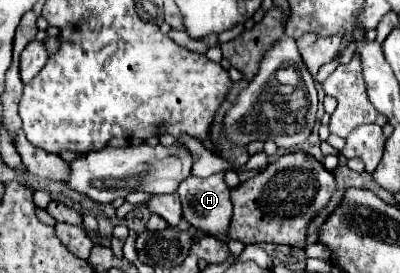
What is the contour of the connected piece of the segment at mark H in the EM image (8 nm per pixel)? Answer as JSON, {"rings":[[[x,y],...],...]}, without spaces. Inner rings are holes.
{"rings":[[[216,172],[212,176],[206,178],[198,178],[194,174],[190,174],[180,186],[178,186],[178,196],[182,200],[182,208],[184,208],[184,218],[200,230],[206,230],[210,236],[222,238],[224,242],[228,242],[228,248],[232,254],[242,254],[244,244],[238,240],[228,240],[226,238],[226,226],[230,224],[230,214],[232,214],[232,202],[230,202],[230,188],[224,182],[224,172]]]}

